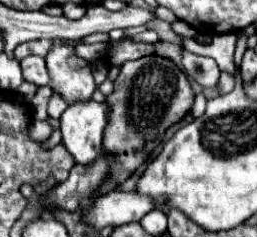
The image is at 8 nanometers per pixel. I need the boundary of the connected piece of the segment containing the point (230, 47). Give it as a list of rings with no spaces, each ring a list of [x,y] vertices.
[[[231,31],[231,33],[215,35],[215,37],[213,37],[213,43],[209,43],[209,45],[201,45],[201,43],[197,43],[195,39],[187,39],[187,37],[181,37],[181,41],[183,41],[183,47],[185,47],[187,51],[213,57],[213,59],[219,63],[219,69],[222,72],[225,71],[231,73],[231,75],[235,73],[233,51],[235,51],[237,35],[235,35],[233,31]]]

